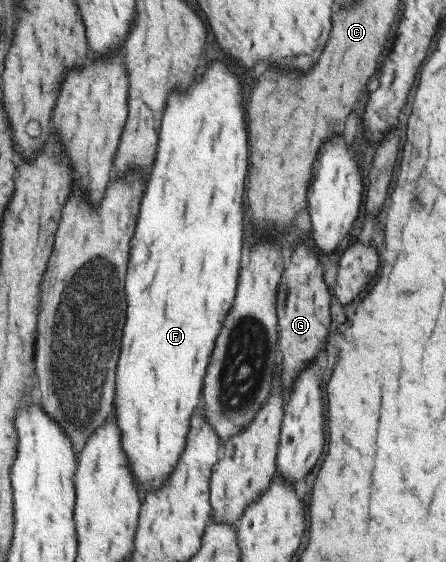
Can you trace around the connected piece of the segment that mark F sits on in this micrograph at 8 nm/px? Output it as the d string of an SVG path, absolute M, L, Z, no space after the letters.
M211 64L187 94L169 94L159 126L157 156L141 196L125 276L127 320L115 370L113 414L121 432L121 450L131 464L137 488L159 488L183 452L189 416L197 408L205 366L223 318L231 308L243 246L243 190L247 140L241 92L235 74Z

